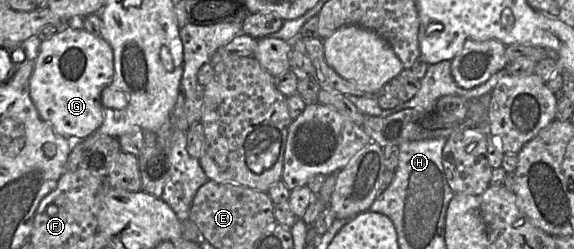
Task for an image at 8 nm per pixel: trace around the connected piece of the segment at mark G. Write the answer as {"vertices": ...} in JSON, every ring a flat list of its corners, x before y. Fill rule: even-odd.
{"vertices":[[71,26,58,30,50,39,41,41,39,55,29,81,32,102,40,117,59,135,85,139,98,130,104,121,102,92,114,77,114,55,111,46,100,36]]}

